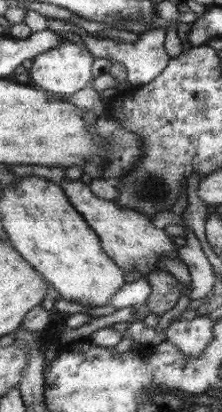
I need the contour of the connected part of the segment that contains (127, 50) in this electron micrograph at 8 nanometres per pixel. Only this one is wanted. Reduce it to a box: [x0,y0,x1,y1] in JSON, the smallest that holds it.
[81,27,170,87]

